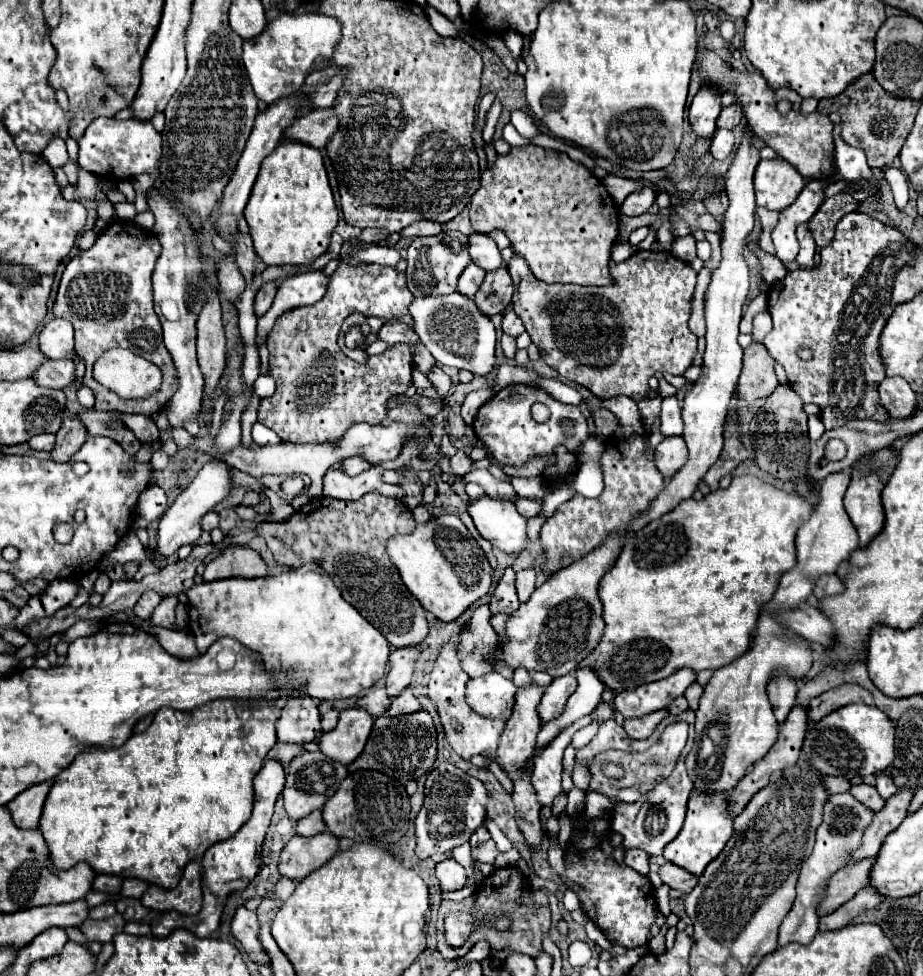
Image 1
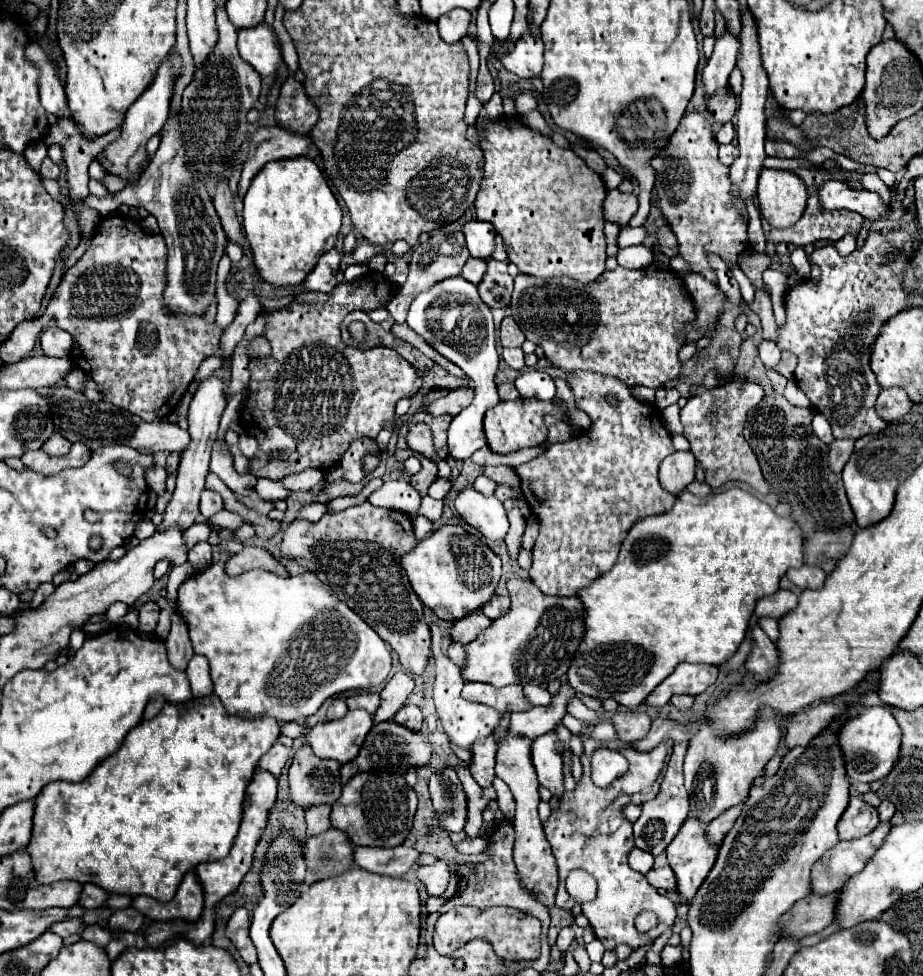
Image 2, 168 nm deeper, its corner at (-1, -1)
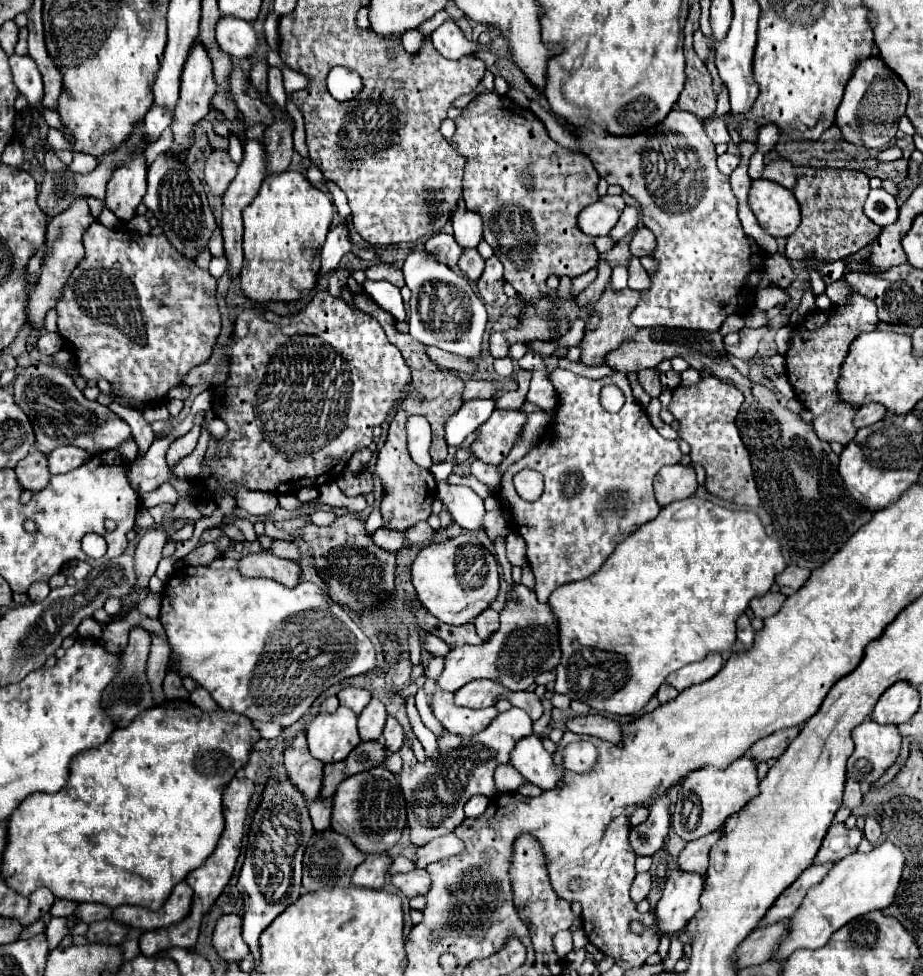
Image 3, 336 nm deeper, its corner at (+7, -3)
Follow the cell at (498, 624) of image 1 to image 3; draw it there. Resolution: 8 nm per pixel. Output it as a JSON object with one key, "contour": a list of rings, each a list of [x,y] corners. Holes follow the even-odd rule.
{"contour":[[[427,635],[427,637],[425,637],[425,649],[427,649],[431,655],[441,655],[441,657],[445,657],[451,647],[449,647],[443,639],[439,639],[437,635]]]}

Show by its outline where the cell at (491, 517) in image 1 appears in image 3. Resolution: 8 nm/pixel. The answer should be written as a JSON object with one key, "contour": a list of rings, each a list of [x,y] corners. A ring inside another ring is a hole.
{"contour":[[[441,481],[437,485],[437,491],[437,497],[447,505],[455,523],[459,523],[463,529],[483,531],[485,505],[483,499],[471,487],[447,485],[445,481]]]}

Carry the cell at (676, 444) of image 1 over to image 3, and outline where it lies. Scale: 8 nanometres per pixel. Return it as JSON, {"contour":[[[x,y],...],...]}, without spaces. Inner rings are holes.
{"contour":[[[665,465],[653,479],[653,489],[655,489],[655,497],[657,503],[661,507],[691,497],[693,491],[697,489],[697,481],[695,481],[695,469],[691,465]]]}

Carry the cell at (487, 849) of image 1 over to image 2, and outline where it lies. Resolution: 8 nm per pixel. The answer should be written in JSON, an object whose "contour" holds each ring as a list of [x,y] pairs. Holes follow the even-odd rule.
{"contour":[[[467,837],[465,841],[461,841],[461,843],[453,845],[453,847],[455,847],[459,853],[463,853],[463,855],[479,855],[479,853],[485,851],[485,845],[487,845],[487,841],[485,841],[483,837],[475,837],[475,839]]]}

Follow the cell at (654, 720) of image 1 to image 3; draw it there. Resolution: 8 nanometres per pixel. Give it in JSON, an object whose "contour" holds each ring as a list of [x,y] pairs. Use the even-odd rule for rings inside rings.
{"contour":[[[583,715],[583,717],[573,717],[567,721],[567,729],[579,735],[595,735],[603,741],[609,743],[619,743],[621,741],[621,723],[603,717],[603,715]]]}

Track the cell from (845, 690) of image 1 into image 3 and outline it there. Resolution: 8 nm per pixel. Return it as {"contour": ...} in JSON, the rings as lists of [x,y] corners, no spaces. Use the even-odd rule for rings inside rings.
{"contour":[[[801,725],[799,727],[789,727],[789,729],[781,729],[775,731],[773,735],[757,741],[747,755],[751,755],[755,761],[767,761],[767,759],[777,759],[783,755],[783,751],[789,747],[789,743],[799,735]]]}

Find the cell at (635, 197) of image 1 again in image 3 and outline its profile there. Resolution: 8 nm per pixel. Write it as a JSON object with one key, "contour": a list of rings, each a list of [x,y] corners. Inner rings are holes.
{"contour":[[[603,195],[599,201],[595,201],[593,205],[585,207],[579,213],[579,229],[593,237],[609,235],[609,231],[619,221],[619,215],[623,213],[623,209],[625,209],[623,197]]]}

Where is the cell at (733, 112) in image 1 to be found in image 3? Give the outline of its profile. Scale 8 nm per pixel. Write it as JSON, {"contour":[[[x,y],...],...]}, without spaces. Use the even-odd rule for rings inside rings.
{"contour":[[[699,3],[689,9],[689,17],[685,23],[685,59],[687,59],[687,81],[685,89],[679,95],[679,109],[697,115],[699,119],[713,119],[717,95],[713,91],[713,79],[703,61],[697,57],[693,49],[693,31],[699,29]]]}

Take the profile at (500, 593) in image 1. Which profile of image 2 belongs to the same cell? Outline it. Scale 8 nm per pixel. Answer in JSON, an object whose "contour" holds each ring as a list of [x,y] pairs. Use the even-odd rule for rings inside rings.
{"contour":[[[495,595],[481,611],[483,611],[491,621],[495,621],[495,619],[501,617],[503,613],[507,613],[507,609],[509,609],[509,597],[499,597],[499,595]]]}

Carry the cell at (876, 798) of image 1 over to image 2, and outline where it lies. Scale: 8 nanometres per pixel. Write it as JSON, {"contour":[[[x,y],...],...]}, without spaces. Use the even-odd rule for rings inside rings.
{"contour":[[[851,797],[849,807],[845,809],[845,813],[841,815],[841,819],[837,823],[839,841],[851,841],[855,837],[863,837],[863,835],[871,833],[871,829],[875,829],[875,825],[879,825],[877,811],[873,807],[869,807],[867,803],[863,803],[859,797]]]}

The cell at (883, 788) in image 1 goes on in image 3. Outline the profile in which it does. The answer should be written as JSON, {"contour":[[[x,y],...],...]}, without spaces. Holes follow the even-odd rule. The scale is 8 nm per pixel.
{"contour":[[[865,815],[863,817],[863,831],[865,831],[865,839],[869,839],[871,843],[881,843],[881,825],[879,825],[879,817],[875,815]]]}

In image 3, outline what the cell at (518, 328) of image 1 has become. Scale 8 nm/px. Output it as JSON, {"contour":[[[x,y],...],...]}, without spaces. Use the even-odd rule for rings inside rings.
{"contour":[[[503,331],[491,333],[491,337],[489,337],[489,351],[491,351],[491,355],[493,355],[495,359],[509,355],[509,343],[507,343]]]}

